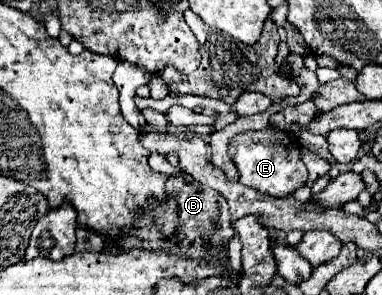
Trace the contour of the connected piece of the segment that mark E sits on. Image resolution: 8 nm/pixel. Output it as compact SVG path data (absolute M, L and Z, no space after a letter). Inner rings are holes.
M276 128L238 134L232 138L230 148L228 148L230 158L234 160L234 164L240 172L240 182L248 188L262 192L262 194L278 196L278 198L290 196L308 178L308 170L302 164L298 150L300 150L298 140L286 136L284 132L280 134Z

